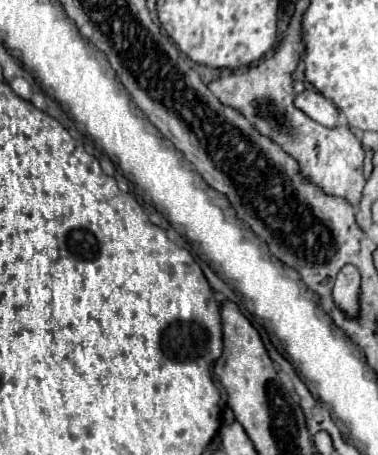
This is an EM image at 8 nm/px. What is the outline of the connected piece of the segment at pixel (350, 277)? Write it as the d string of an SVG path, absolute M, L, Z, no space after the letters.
M354 265L342 267L334 285L334 301L348 315L358 311L358 291L360 291L360 273Z

